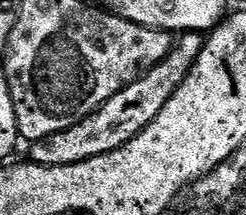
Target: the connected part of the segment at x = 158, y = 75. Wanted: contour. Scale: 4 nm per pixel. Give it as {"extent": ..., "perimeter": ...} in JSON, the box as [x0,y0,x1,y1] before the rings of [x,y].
{"extent":[28,33,202,166],"perimeter":[[[184,33],[150,72],[144,73],[133,84],[119,90],[119,94],[115,94],[108,102],[102,104],[96,112],[83,118],[66,132],[51,134],[42,140],[32,141],[30,148],[33,149],[30,150],[28,159],[34,164],[63,166],[102,156],[130,144],[156,118],[159,110],[167,106],[171,94],[179,90],[181,80],[187,78],[191,66],[195,66],[199,58],[202,43],[202,37],[198,33]]]}

